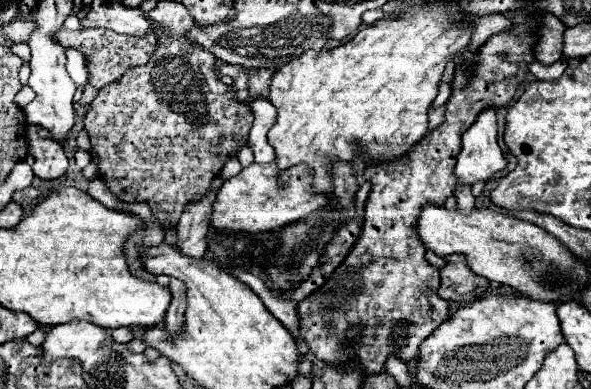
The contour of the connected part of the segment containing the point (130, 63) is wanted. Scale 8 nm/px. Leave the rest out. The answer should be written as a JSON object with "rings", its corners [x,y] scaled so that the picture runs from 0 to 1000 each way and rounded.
{"rings":[[[96,77],[90,87],[93,108],[100,108],[107,123],[127,123],[140,139],[144,165],[147,165],[147,206],[161,231],[171,231],[174,221],[198,211],[212,180],[225,175],[225,170],[239,170],[249,165],[249,154],[255,149],[255,139],[266,123],[266,98],[249,87],[249,93],[205,93],[205,87],[188,87],[188,77]]]}

